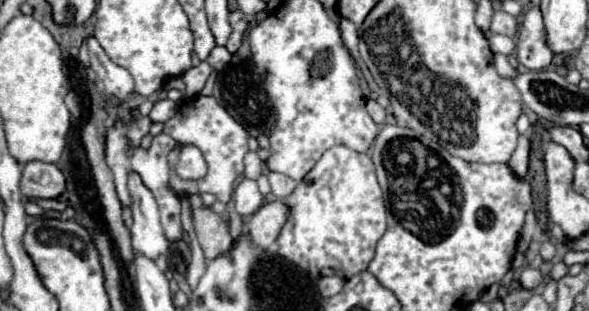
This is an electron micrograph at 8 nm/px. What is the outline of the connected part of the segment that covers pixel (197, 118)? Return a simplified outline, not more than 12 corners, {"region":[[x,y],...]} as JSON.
{"region":[[213,96],[179,106],[163,132],[197,146],[205,180],[181,180],[173,190],[211,192],[227,204],[243,174],[249,134]]}

